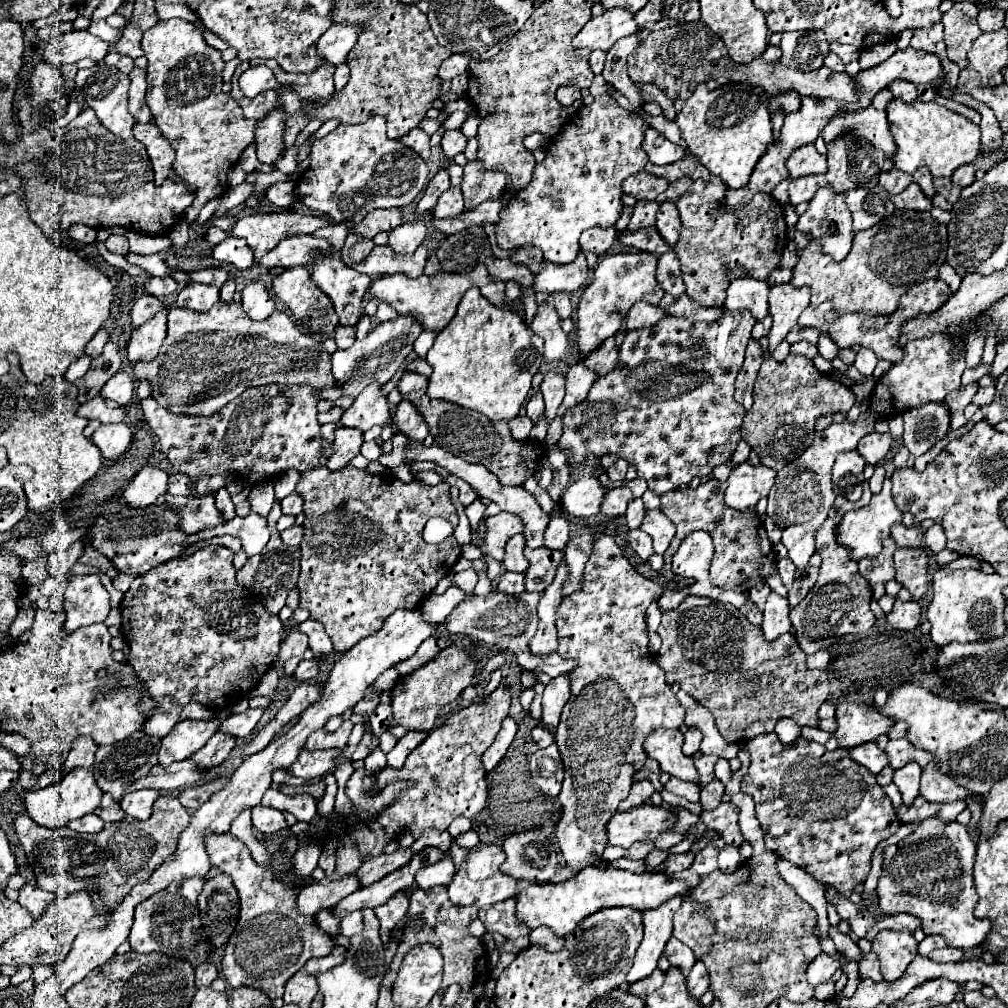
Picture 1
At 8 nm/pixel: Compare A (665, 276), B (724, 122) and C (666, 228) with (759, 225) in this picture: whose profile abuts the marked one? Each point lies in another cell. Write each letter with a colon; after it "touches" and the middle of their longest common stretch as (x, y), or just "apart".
A: touches (680, 270)
B: touches (721, 179)
C: touches (680, 224)

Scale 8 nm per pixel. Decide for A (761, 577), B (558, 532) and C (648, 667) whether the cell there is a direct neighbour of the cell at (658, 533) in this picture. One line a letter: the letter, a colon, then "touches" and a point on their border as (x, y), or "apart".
A: touches (674, 526)
B: apart
C: apart

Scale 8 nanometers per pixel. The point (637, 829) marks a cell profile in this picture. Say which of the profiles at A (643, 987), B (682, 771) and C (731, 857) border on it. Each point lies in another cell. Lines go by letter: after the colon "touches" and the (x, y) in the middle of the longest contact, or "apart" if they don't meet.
A: apart
B: apart
C: apart

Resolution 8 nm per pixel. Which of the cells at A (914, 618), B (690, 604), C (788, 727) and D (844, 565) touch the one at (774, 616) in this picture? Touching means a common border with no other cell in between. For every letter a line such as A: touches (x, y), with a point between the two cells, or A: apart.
A: apart
B: touches (770, 640)
C: apart
D: touches (789, 618)

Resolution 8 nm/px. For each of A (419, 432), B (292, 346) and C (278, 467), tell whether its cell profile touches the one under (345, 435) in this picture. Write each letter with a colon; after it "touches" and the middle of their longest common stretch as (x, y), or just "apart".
A: apart
B: apart
C: touches (329, 456)

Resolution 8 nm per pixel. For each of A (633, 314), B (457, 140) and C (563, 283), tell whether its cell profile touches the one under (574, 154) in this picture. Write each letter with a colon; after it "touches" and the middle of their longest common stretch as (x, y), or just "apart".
A: apart
B: apart
C: touches (563, 263)

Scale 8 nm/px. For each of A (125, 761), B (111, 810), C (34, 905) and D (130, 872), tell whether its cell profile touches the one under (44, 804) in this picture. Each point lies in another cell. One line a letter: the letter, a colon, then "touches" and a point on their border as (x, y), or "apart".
A: touches (95, 780)
B: touches (98, 803)
C: apart
D: touches (41, 824)

